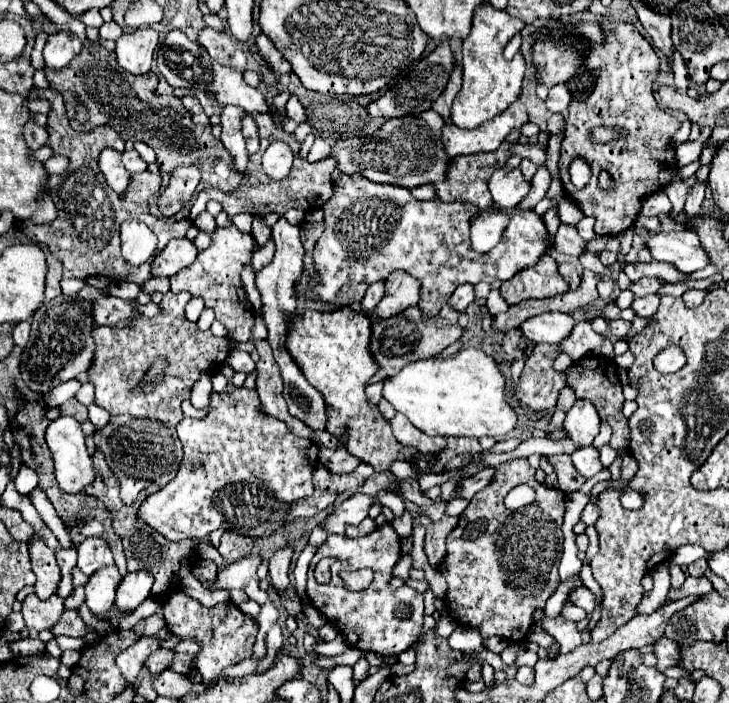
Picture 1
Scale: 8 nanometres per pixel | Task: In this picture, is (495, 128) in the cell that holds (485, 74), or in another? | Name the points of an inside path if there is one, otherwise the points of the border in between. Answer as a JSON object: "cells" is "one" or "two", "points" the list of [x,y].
{"cells":"two","points":[[453,124],[460,129],[475,129],[482,125],[482,123],[495,119],[500,113],[506,111],[510,105],[519,100]]}

